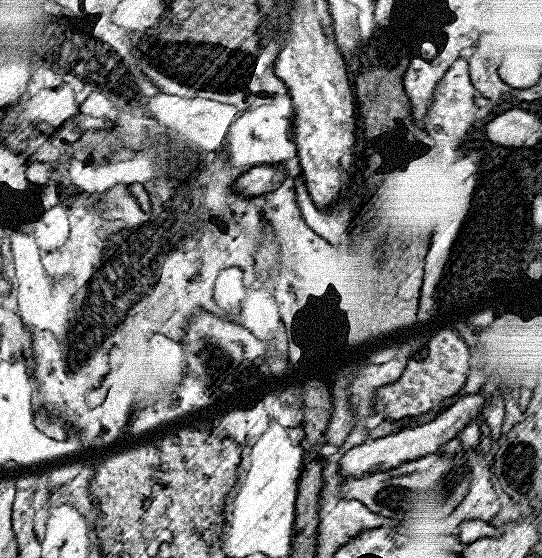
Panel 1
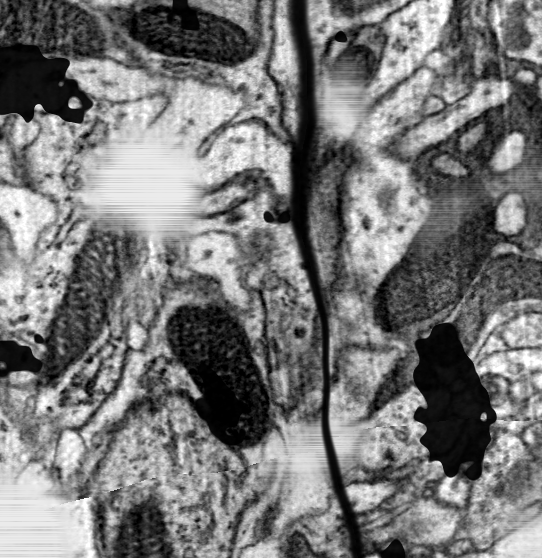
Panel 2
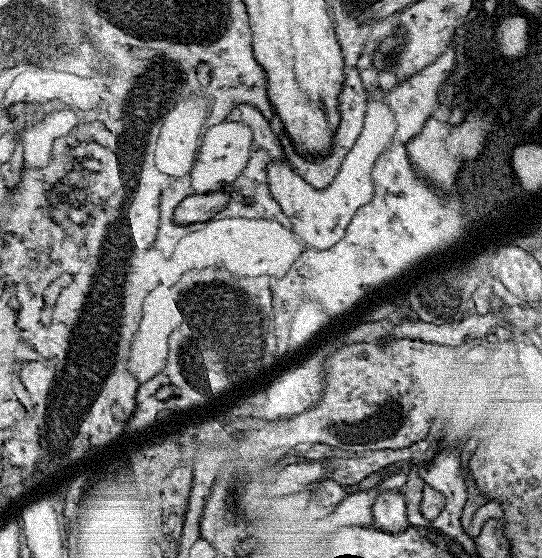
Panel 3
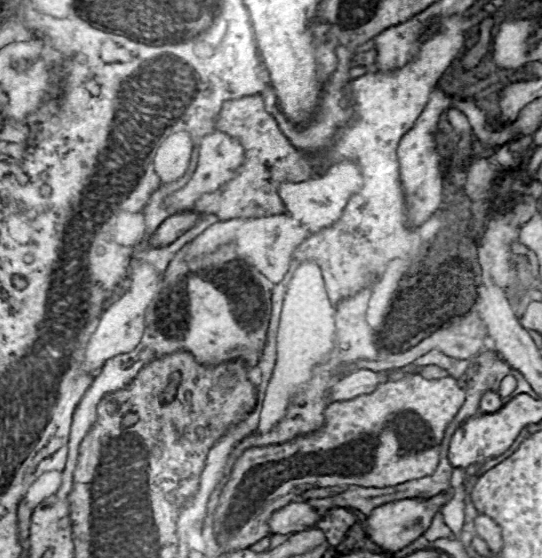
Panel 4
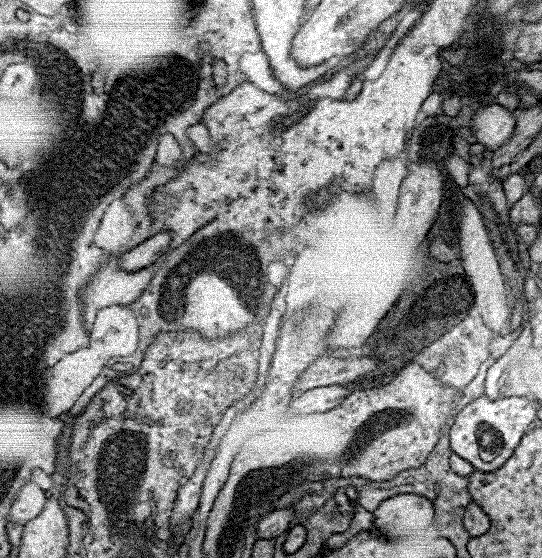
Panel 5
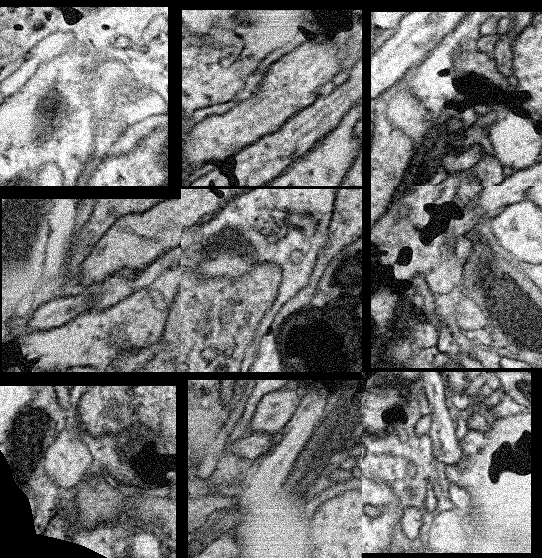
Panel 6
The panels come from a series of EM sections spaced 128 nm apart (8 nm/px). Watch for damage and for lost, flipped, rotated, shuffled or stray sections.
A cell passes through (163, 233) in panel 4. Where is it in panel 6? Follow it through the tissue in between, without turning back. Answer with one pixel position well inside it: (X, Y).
(62, 311)

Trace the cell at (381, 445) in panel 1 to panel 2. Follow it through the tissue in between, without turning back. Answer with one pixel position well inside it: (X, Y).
(361, 497)

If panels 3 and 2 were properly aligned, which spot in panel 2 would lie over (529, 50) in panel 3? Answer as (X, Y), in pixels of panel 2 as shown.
(509, 59)

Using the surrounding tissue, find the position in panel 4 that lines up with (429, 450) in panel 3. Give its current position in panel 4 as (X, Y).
(442, 478)

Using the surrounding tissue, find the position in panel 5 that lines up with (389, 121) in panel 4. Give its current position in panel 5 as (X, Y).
(389, 121)

